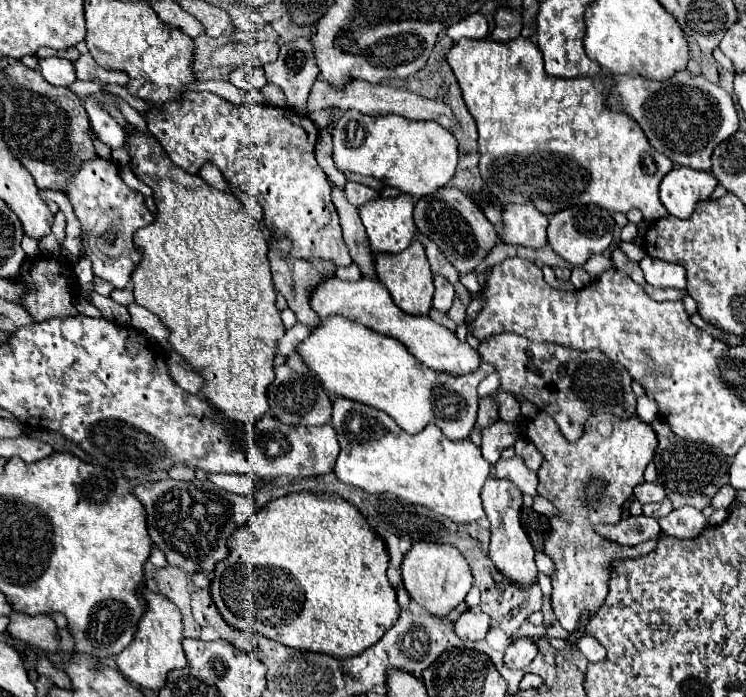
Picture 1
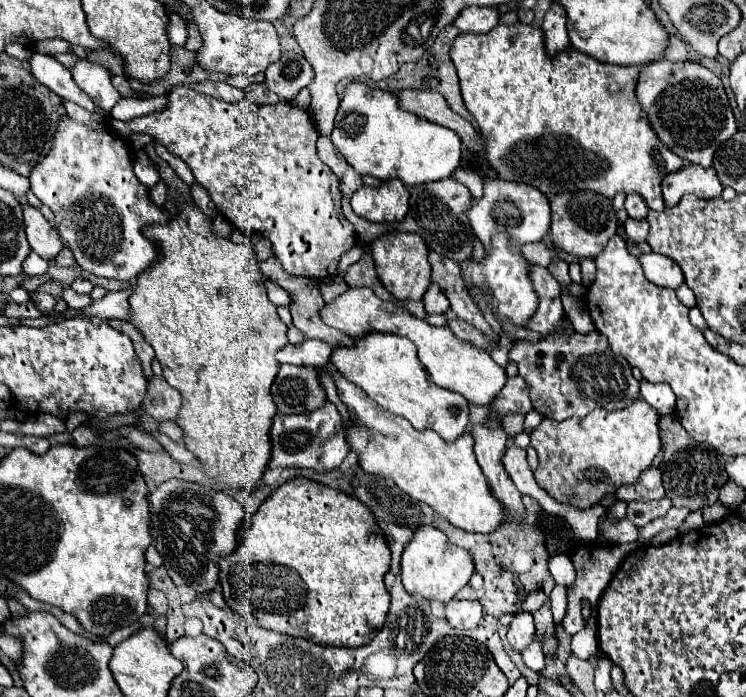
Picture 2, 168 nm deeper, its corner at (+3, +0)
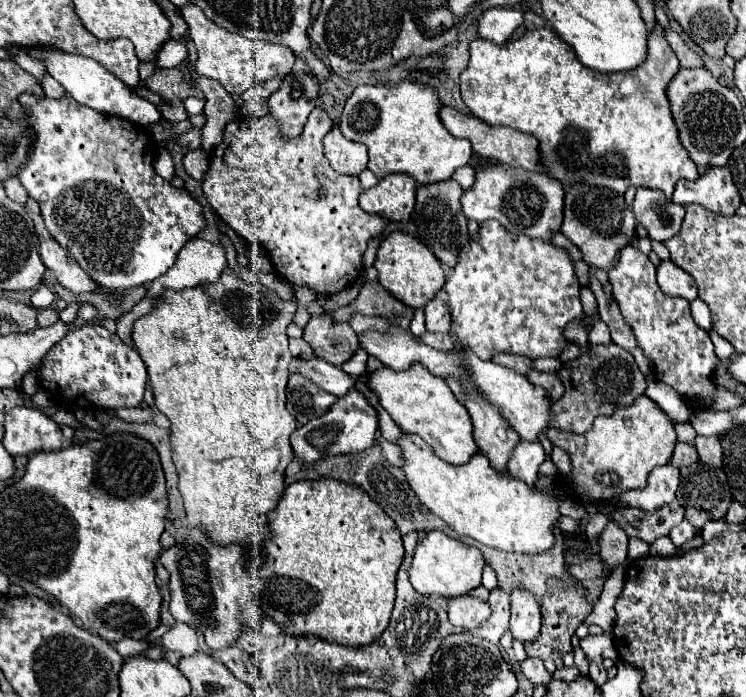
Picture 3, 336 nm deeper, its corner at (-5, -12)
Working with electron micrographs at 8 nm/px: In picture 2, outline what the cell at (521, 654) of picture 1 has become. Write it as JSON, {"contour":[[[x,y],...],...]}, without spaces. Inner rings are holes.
{"contour":[[[518,612],[514,614],[510,626],[508,626],[508,634],[506,634],[510,646],[520,652],[524,650],[534,638],[536,638],[536,628],[534,628],[534,620],[530,612]]]}

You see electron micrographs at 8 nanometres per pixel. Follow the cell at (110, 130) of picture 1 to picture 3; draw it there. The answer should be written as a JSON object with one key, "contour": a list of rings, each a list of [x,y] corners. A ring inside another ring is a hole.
{"contour":[[[48,48],[44,52],[44,66],[46,66],[48,74],[52,74],[52,78],[56,78],[68,90],[68,94],[76,102],[80,102],[82,106],[94,108],[94,110],[104,112],[108,116],[128,120],[128,122],[144,126],[144,128],[160,120],[160,112],[152,102],[132,94],[122,80],[112,76],[112,72],[108,72],[102,64],[98,64],[92,58],[84,58],[84,56],[78,56],[78,54],[68,54],[68,52],[62,52],[58,48]]]}

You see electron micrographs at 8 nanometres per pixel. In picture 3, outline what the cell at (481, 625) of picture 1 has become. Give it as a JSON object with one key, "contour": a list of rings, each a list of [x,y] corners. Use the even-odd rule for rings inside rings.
{"contour":[[[464,596],[458,600],[448,600],[448,618],[452,626],[472,630],[490,618],[490,608],[474,596]]]}

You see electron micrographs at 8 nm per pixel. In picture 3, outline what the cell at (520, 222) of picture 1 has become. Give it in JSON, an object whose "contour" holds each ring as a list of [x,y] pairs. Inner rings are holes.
{"contour":[[[500,164],[480,168],[476,172],[476,184],[462,196],[462,210],[466,218],[482,224],[486,220],[498,220],[510,232],[528,232],[530,238],[552,242],[552,236],[562,226],[564,190],[554,180],[540,172],[502,168]]]}

